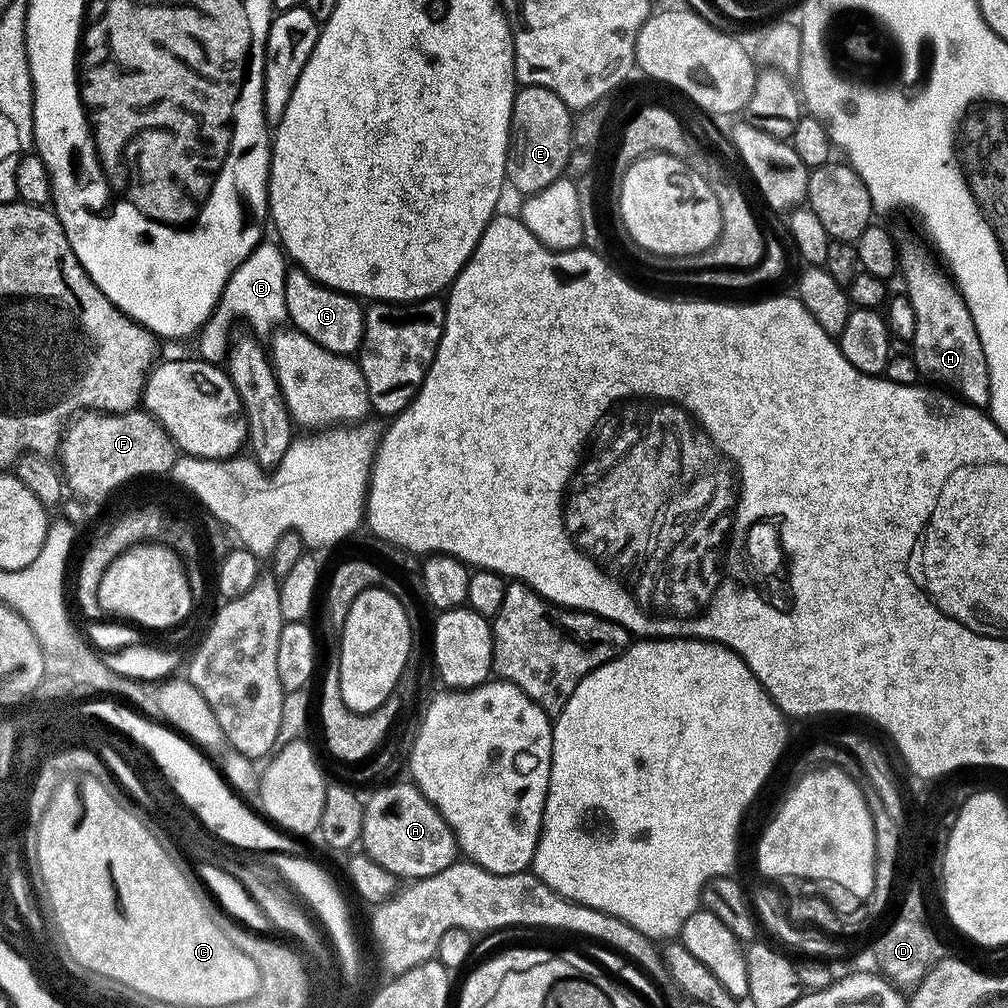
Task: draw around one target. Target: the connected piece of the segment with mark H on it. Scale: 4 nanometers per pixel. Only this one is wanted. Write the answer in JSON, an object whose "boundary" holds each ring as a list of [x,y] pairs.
{"boundary":[[[905,251],[902,256],[902,276],[904,272],[904,284],[908,287],[905,288],[906,294],[916,315],[910,355],[914,358],[921,377],[929,376],[934,383],[940,384],[936,386],[943,386],[965,404],[987,409],[990,374],[974,318],[951,275],[937,264],[924,252]]]}

